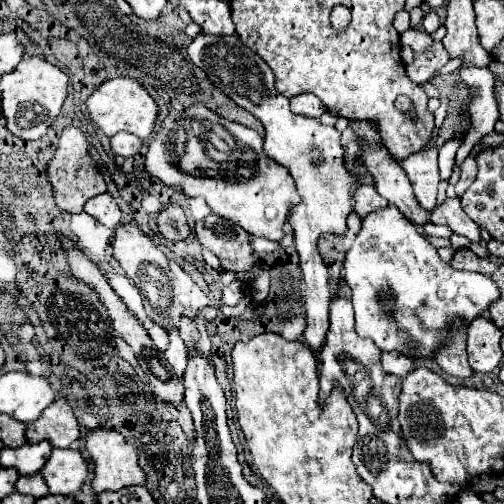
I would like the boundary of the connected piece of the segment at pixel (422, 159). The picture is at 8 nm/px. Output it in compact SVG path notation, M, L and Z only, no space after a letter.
M427 148L421 152L415 152L401 160L401 168L405 170L415 198L419 200L421 208L433 210L437 200L437 184L439 184L439 170L437 170L437 150Z

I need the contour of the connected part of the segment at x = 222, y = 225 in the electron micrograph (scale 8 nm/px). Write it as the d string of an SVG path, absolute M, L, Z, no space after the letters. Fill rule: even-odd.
M209 214L195 224L195 236L203 248L211 250L219 258L221 268L231 272L253 270L255 262L251 256L253 250L249 246L249 236L237 224Z

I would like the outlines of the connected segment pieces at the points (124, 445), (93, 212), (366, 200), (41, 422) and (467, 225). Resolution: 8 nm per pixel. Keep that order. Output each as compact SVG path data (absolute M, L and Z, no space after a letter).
M95 428L95 430L89 430L85 434L85 450L89 452L91 460L93 460L93 480L91 480L91 486L93 490L99 494L99 492L105 492L105 490L121 490L125 486L131 486L131 484L145 484L145 472L139 468L139 462L137 462L137 452L135 448L115 430L105 430L105 428Z
M105 192L99 194L95 198L91 198L85 208L83 208L89 216L93 216L95 220L99 220L103 226L107 228L115 228L121 222L121 210L117 206L117 202Z
M359 186L355 190L355 212L357 216L363 220L367 214L371 214L373 210L385 208L389 202L377 194L377 190L373 186Z
M59 398L47 406L43 416L27 426L25 438L29 444L47 440L53 448L69 448L79 438L79 422L67 400Z
M447 198L441 206L437 206L437 208L431 212L429 222L431 222L431 224L447 226L447 228L451 228L455 234L465 236L465 238L469 238L471 242L481 242L479 226L477 226L475 222L467 220L467 214L463 212L459 198Z

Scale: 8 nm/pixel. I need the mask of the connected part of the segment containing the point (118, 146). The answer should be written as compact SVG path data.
M117 132L113 138L111 138L111 148L117 156L121 158L129 158L129 156L135 156L139 154L141 150L141 138L129 134L129 132Z

